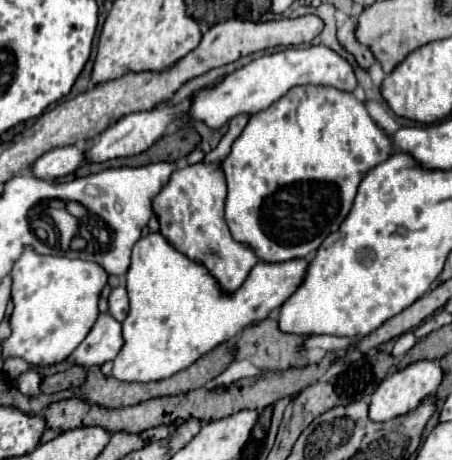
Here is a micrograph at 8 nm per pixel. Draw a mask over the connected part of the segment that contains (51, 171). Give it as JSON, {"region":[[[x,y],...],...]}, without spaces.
{"region":[[[75,146],[53,148],[33,162],[33,176],[41,180],[63,178],[67,174],[73,174],[81,166],[81,162],[83,150],[77,150]]]}

